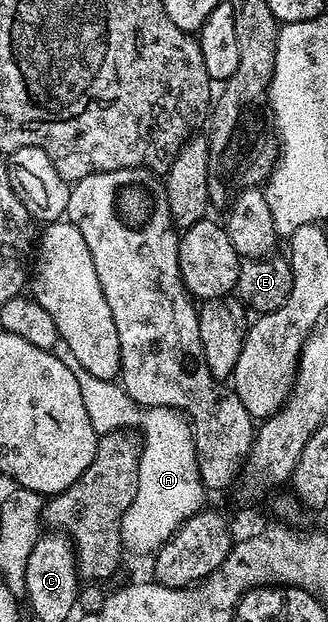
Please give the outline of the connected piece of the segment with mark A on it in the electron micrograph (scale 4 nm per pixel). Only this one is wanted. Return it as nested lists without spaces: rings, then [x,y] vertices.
[[[57,340],[51,350],[59,360],[75,375],[79,391],[83,395],[83,407],[87,407],[87,419],[99,435],[118,431],[141,429],[139,459],[139,487],[135,495],[143,501],[153,501],[161,507],[161,525],[169,525],[175,532],[182,523],[191,519],[205,504],[207,490],[197,470],[197,452],[193,436],[189,430],[189,418],[180,409],[169,409],[166,405],[142,407],[125,392],[124,385],[116,380],[104,381],[95,378],[75,359],[74,352],[63,340]]]

